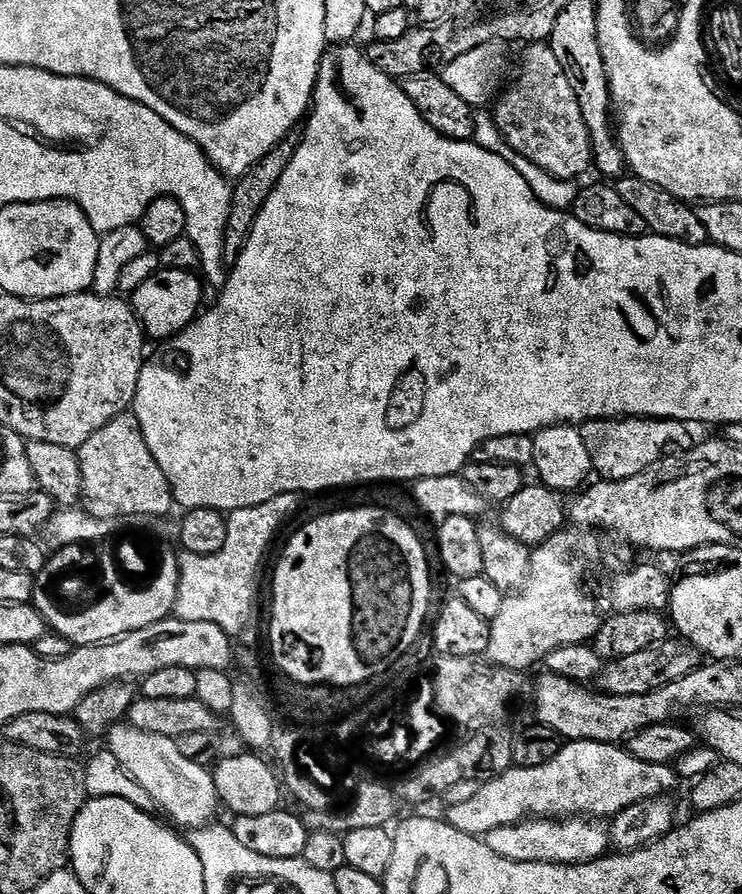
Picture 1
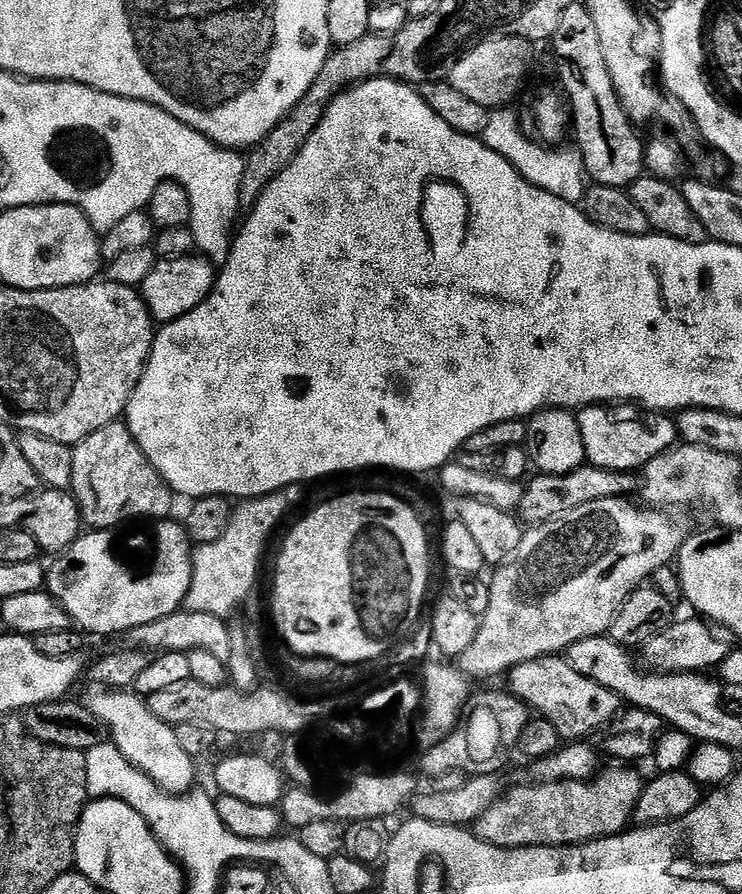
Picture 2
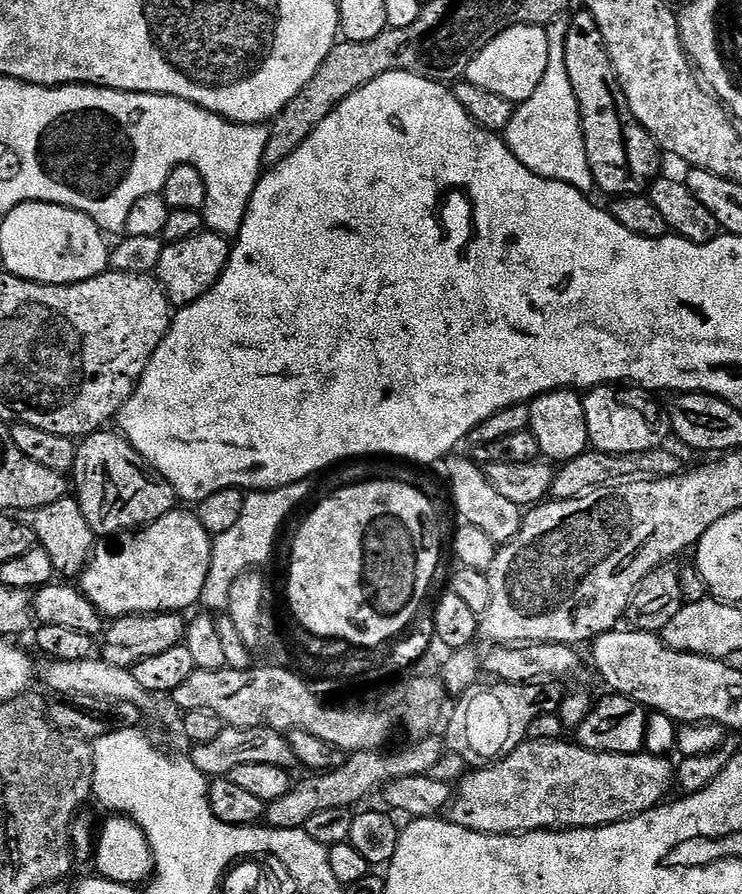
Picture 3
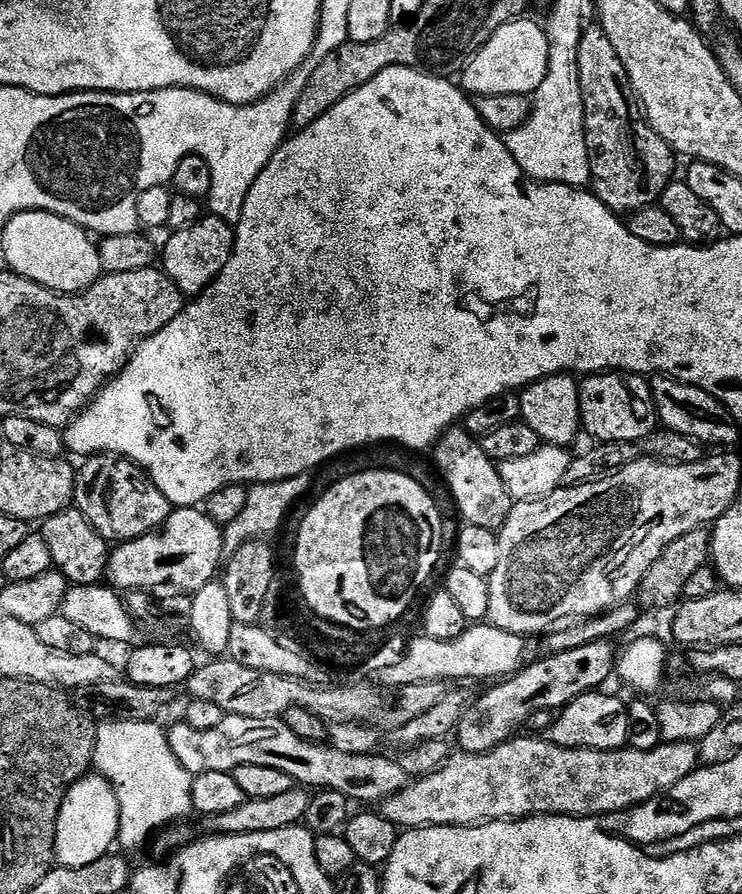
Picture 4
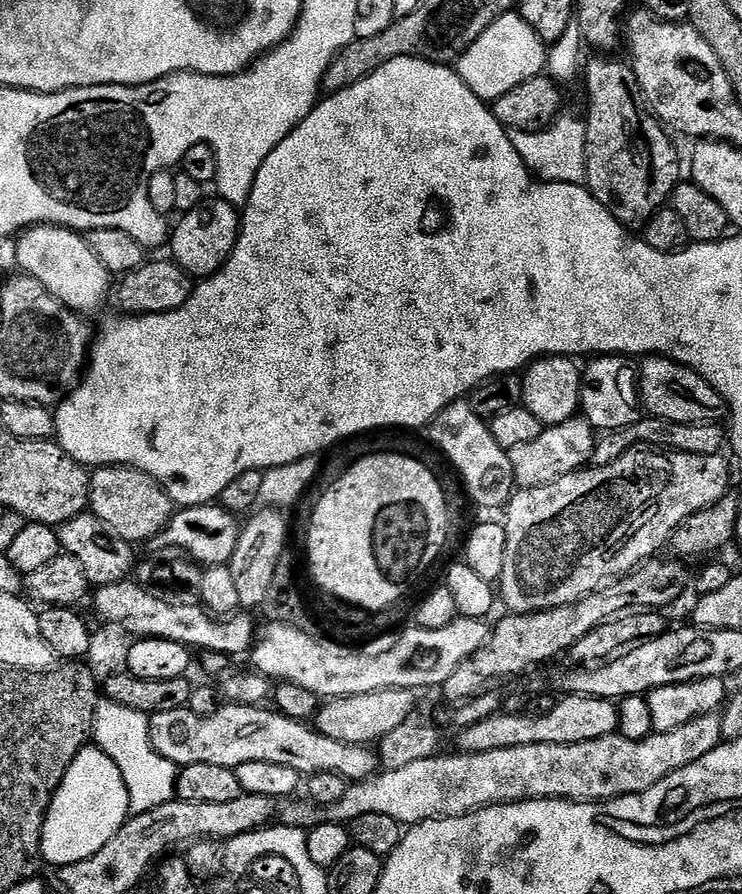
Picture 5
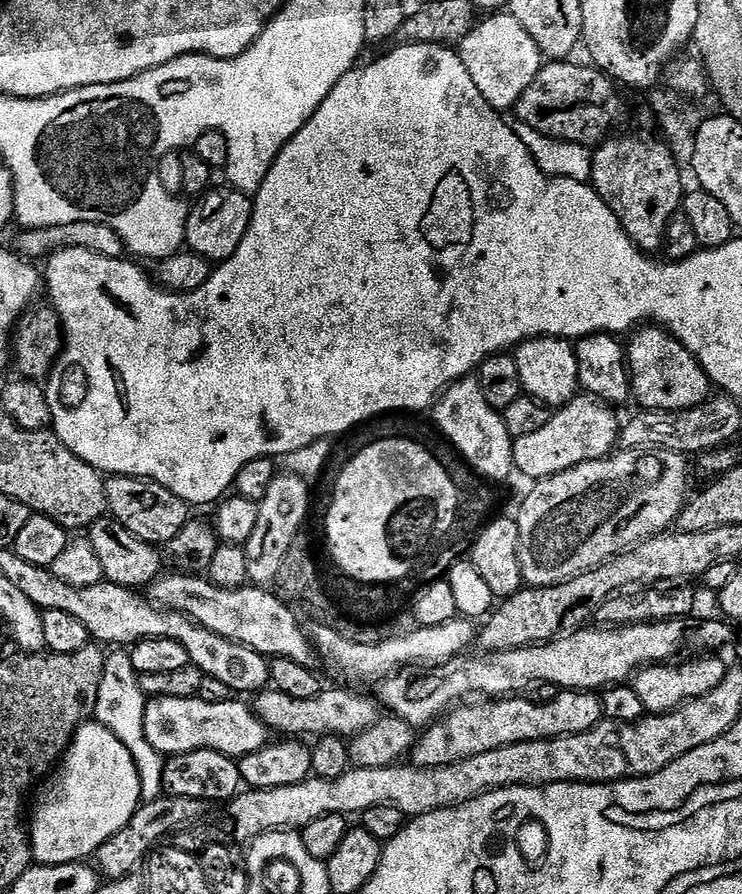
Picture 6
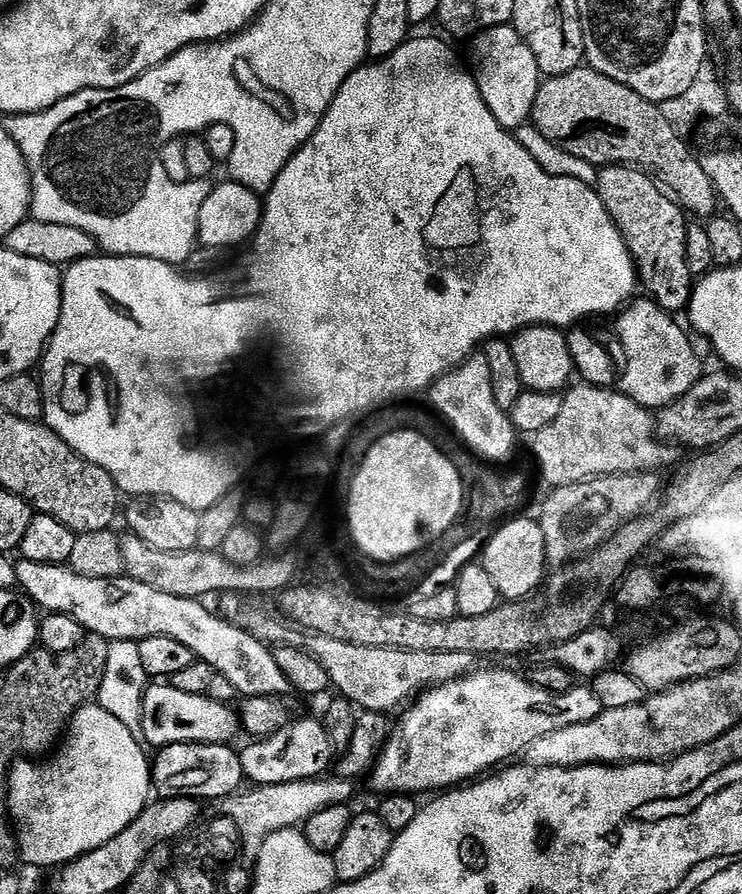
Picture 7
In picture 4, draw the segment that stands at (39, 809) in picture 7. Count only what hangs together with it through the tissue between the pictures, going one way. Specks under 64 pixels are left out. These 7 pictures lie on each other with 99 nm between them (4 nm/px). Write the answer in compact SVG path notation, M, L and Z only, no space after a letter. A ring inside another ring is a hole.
M89 774L74 781L64 795L56 819L55 863L61 868L90 866L90 862L98 862L98 858L113 851L112 843L117 843L119 835L120 811L112 783L99 774Z

